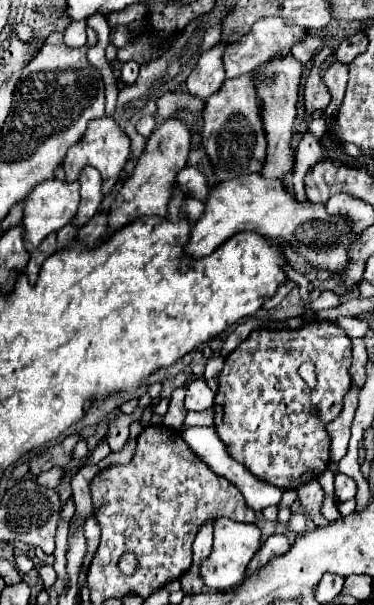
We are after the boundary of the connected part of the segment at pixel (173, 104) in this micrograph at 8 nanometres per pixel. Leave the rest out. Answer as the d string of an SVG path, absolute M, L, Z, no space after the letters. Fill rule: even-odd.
M165 93L161 99L157 99L157 117L167 119L169 115L177 113L179 109L189 109L189 111L201 111L203 101L189 95L189 93Z

